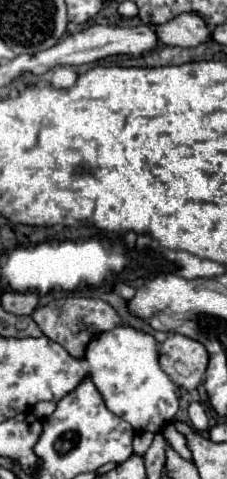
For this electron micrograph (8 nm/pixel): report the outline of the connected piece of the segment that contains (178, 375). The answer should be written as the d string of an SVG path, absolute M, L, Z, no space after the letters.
M170 333L160 347L160 365L178 387L192 391L202 383L208 353L202 343Z

